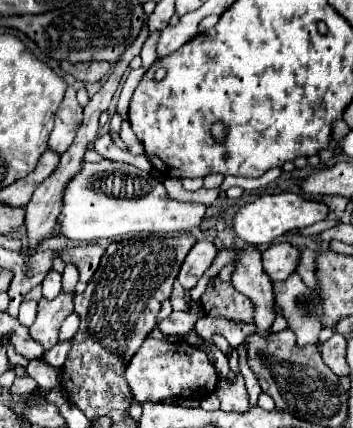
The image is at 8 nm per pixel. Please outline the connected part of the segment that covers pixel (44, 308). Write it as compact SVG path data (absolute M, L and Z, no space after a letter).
M60 292L60 296L54 300L42 298L38 302L38 316L30 328L30 336L38 344L42 344L44 350L50 350L58 342L58 330L60 330L64 318L68 318L74 310L72 300L74 300L72 294Z

